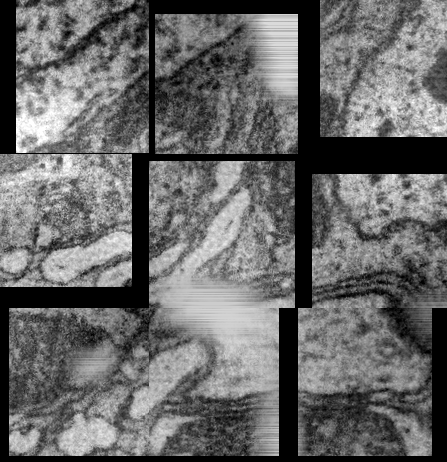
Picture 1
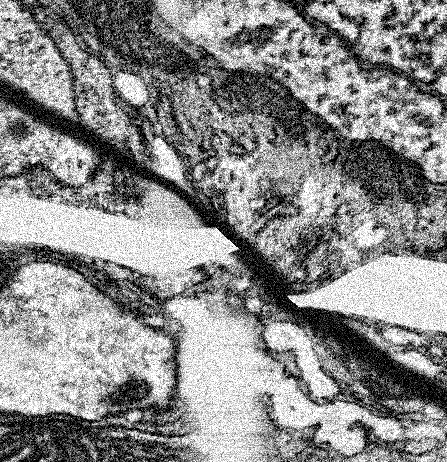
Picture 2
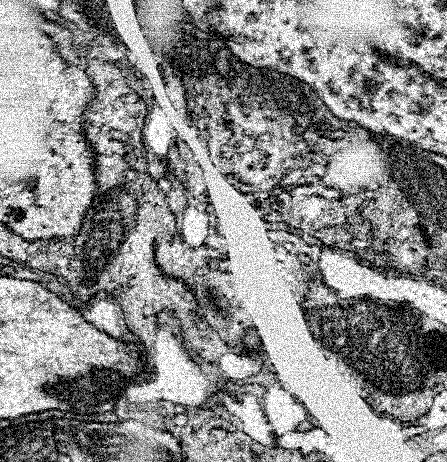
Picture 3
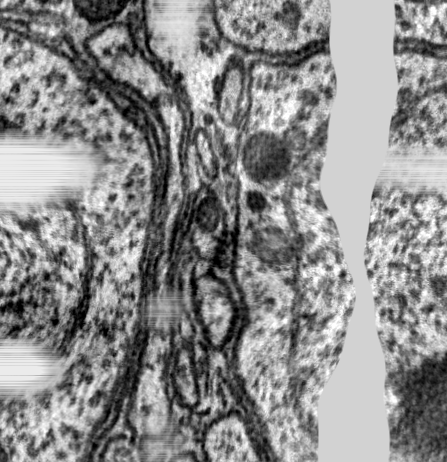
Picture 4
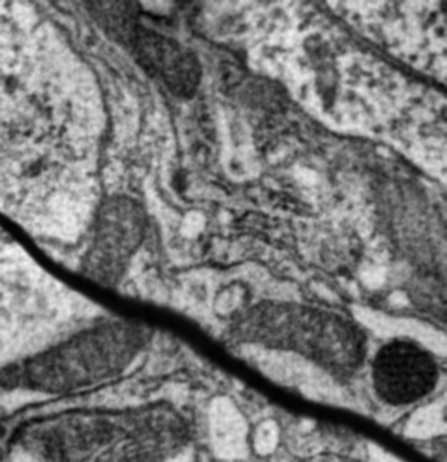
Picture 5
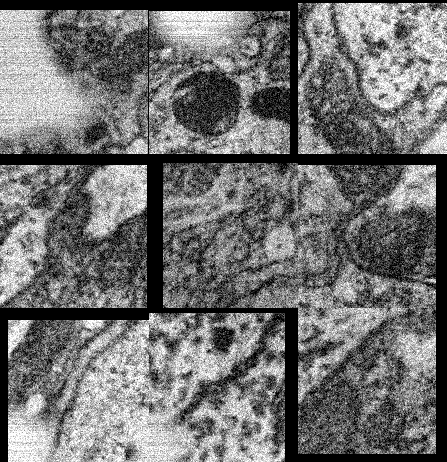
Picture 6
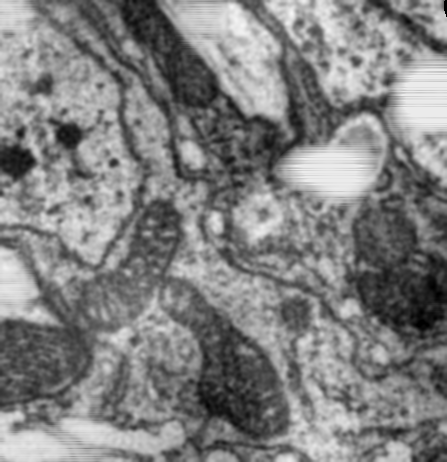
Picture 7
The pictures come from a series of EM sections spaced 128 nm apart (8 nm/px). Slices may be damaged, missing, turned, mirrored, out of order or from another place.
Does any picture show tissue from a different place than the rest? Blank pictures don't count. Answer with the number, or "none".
4

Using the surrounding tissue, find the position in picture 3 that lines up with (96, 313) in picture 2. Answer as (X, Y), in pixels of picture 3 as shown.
(75, 320)

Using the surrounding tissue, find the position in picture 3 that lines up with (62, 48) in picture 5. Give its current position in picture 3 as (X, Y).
(56, 55)

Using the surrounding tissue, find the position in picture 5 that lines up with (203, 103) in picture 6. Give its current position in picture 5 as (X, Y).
(409, 370)

